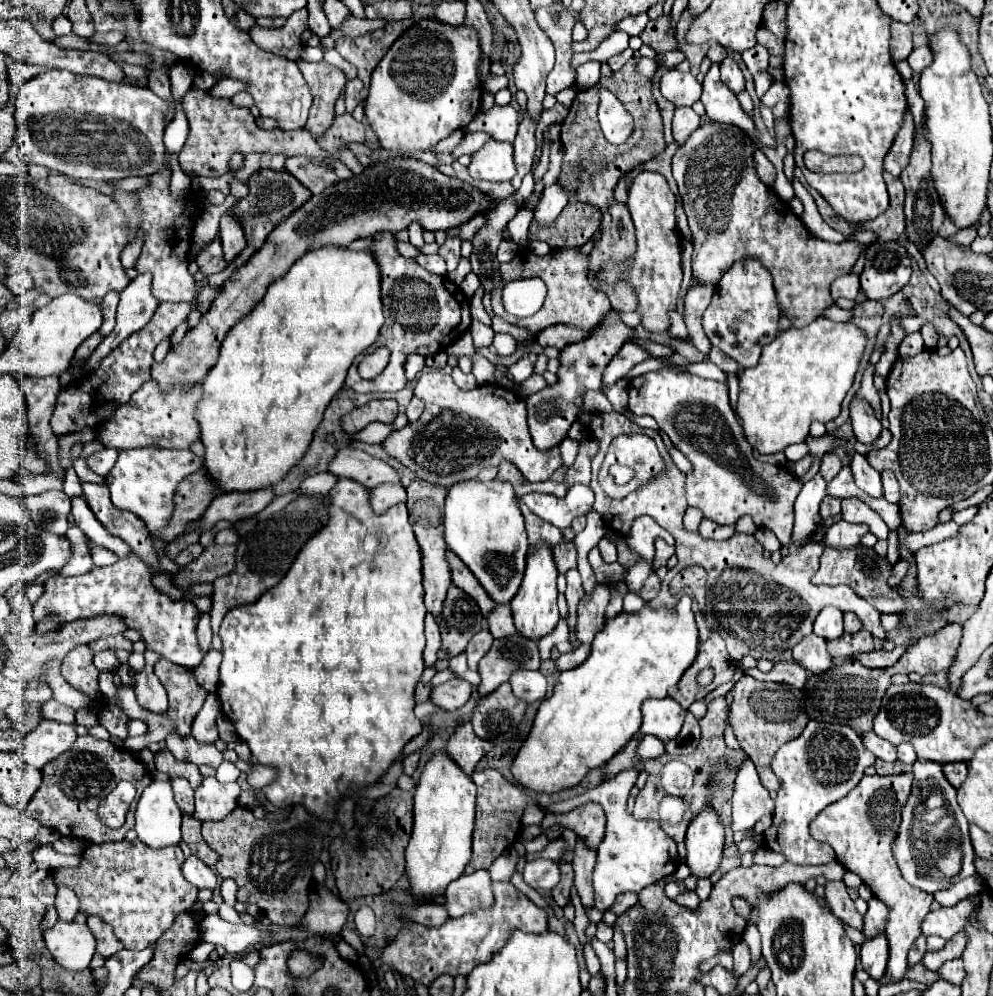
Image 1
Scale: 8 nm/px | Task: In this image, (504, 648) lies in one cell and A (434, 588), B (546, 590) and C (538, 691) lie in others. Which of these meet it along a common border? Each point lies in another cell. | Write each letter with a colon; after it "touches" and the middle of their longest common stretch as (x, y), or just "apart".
A: apart
B: touches (526, 636)
C: touches (521, 669)

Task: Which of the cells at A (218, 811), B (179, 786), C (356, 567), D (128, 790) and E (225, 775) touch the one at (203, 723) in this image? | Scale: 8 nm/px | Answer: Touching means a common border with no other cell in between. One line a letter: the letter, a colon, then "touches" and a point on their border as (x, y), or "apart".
A: apart
B: apart
C: touches (219, 702)
D: apart
E: apart

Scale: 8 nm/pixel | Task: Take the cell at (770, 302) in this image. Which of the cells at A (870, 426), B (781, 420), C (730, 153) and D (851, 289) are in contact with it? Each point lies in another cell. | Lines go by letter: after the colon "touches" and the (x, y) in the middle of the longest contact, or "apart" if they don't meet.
A: apart
B: touches (761, 352)
C: touches (766, 268)
D: apart

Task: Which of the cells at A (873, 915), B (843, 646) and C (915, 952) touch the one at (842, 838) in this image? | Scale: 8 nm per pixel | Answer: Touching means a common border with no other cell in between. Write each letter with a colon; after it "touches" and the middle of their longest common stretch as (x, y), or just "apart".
A: touches (886, 908)
B: apart
C: touches (909, 948)

